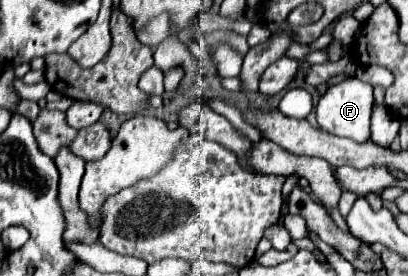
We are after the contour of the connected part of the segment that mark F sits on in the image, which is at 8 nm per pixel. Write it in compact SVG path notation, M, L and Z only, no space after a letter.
M348 78L342 84L332 86L316 106L316 120L318 126L334 136L346 136L354 142L368 142L370 140L370 112L372 112L372 86L358 80Z

